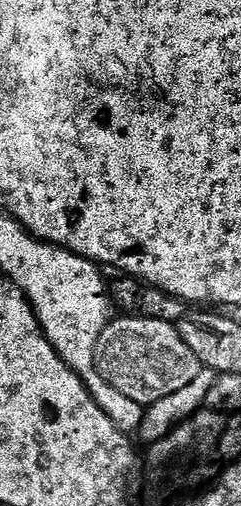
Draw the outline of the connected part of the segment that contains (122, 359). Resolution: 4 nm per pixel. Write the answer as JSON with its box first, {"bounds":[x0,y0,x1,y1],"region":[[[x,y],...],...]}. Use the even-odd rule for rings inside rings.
{"bounds":[94,317,204,408],"region":[[[115,317],[100,332],[100,340],[94,349],[96,368],[116,392],[124,392],[128,400],[136,400],[144,408],[149,408],[156,400],[164,400],[164,396],[172,396],[172,392],[180,392],[204,368],[200,360],[196,360],[196,352],[184,344],[177,325],[164,320],[151,318]]]}

